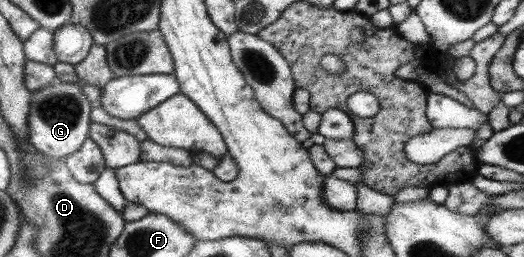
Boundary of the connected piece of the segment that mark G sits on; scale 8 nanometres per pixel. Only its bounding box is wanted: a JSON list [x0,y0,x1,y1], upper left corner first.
[27,79,91,158]

